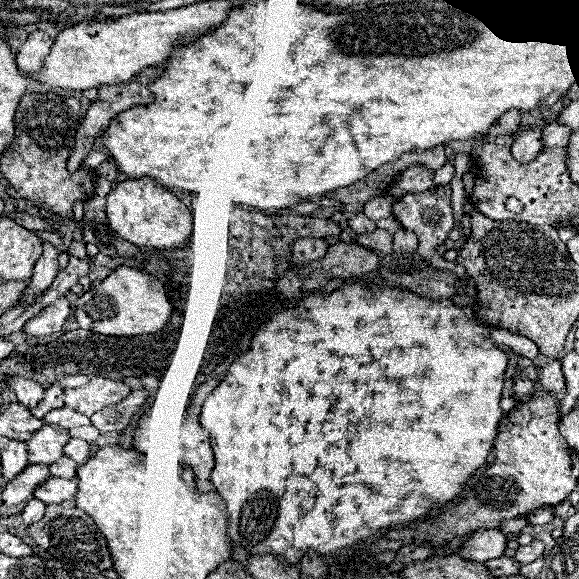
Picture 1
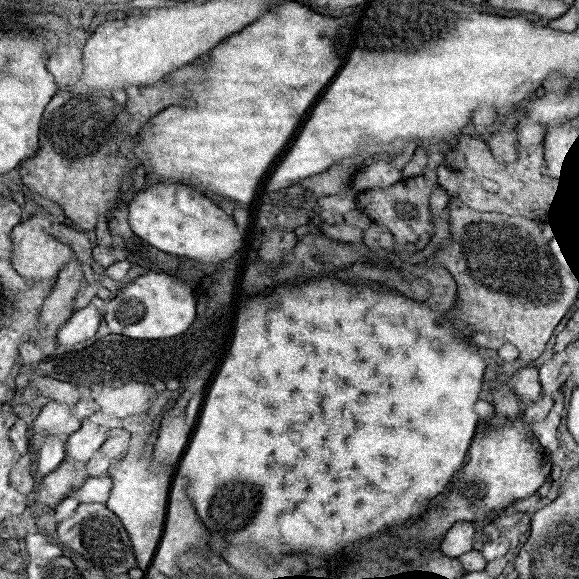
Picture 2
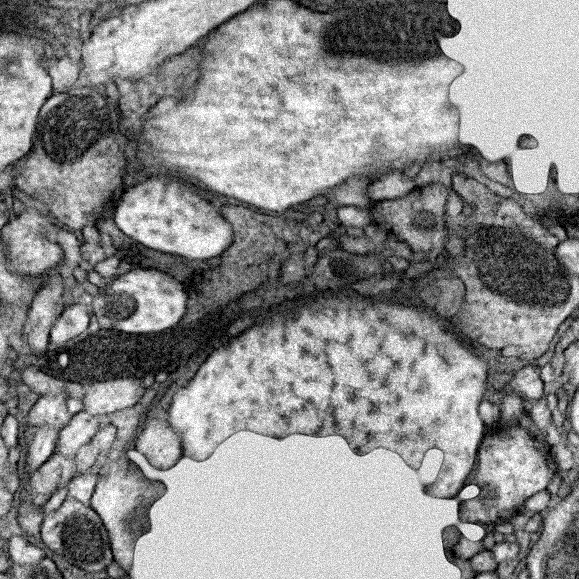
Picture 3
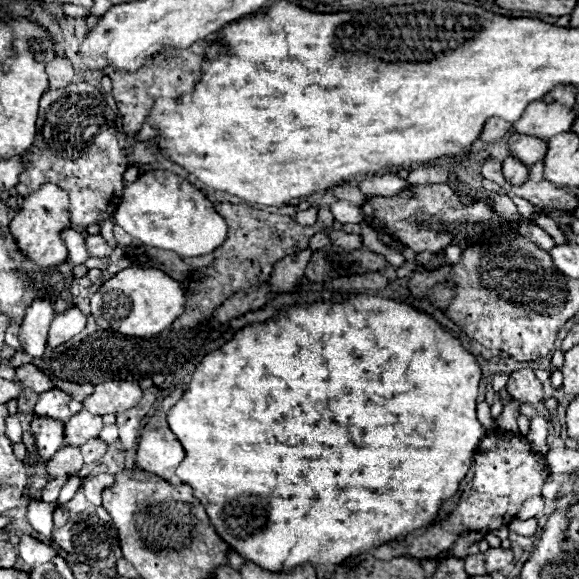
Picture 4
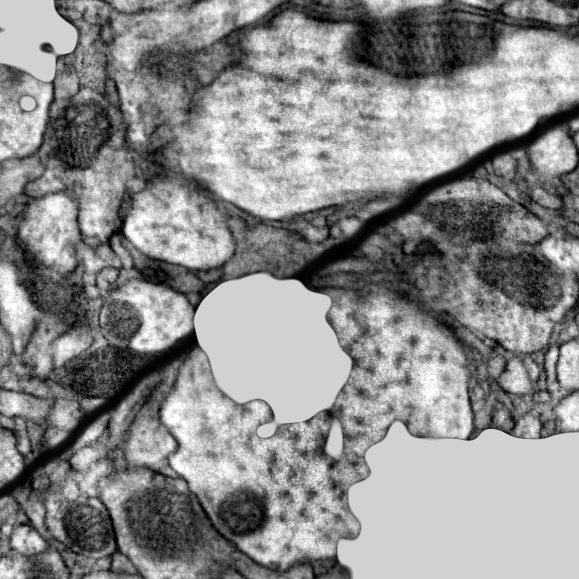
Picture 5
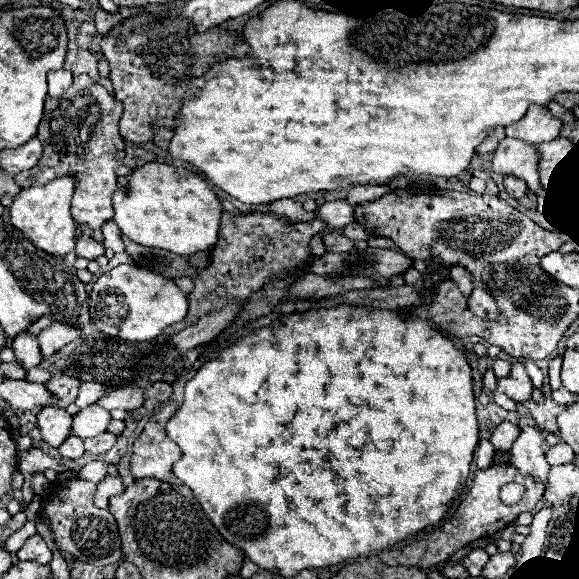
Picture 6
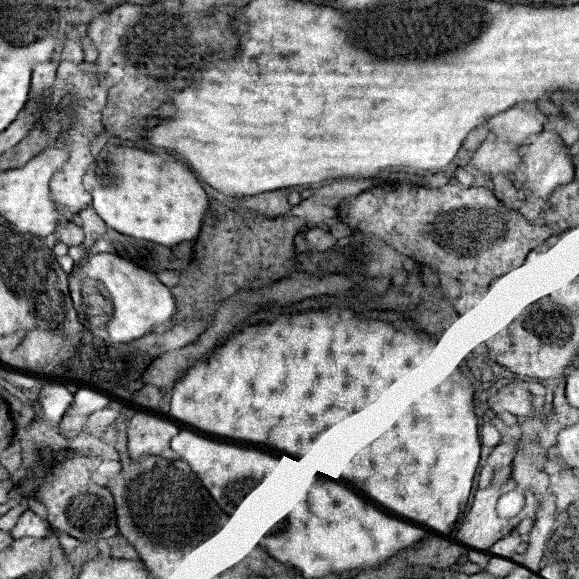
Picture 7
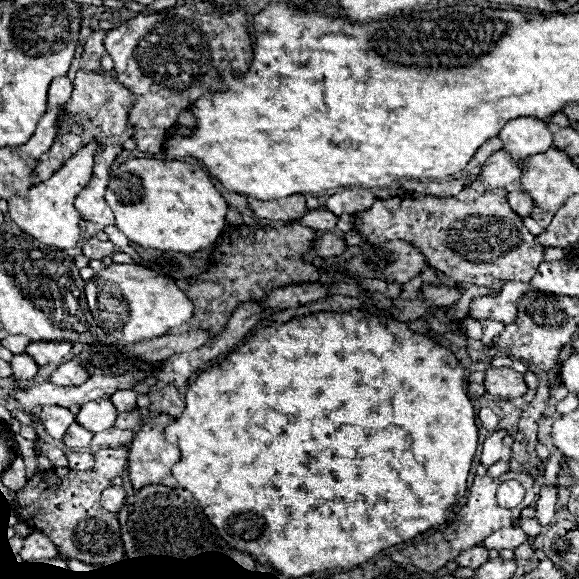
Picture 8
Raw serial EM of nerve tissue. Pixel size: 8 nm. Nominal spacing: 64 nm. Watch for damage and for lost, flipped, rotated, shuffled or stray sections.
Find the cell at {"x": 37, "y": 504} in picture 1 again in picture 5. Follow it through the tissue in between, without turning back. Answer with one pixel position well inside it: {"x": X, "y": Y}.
{"x": 56, "y": 471}

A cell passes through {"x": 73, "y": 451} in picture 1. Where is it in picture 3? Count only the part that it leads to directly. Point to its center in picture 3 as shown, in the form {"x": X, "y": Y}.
{"x": 106, "y": 438}

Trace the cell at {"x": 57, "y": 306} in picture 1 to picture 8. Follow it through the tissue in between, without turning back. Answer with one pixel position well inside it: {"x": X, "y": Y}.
{"x": 45, "y": 352}

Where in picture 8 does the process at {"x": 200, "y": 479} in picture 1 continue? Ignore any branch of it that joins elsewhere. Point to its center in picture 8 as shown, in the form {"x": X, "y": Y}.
{"x": 151, "y": 458}

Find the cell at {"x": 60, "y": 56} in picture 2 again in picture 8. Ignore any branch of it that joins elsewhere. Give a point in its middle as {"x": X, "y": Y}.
{"x": 61, "y": 89}

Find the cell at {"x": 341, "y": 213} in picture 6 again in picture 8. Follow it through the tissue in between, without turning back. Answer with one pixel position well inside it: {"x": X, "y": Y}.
{"x": 322, "y": 220}

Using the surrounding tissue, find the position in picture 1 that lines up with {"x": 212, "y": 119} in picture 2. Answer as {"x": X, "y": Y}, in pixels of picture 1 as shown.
{"x": 179, "y": 117}

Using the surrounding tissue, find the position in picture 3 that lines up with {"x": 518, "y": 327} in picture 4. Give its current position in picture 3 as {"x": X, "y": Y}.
{"x": 518, "y": 325}

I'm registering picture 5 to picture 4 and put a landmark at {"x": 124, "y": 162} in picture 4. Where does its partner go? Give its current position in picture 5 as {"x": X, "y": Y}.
{"x": 132, "y": 173}

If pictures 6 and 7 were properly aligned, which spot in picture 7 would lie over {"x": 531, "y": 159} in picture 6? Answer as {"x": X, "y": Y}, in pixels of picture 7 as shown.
{"x": 519, "y": 150}

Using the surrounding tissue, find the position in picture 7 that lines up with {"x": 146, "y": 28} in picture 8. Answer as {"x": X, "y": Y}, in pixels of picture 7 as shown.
{"x": 132, "y": 18}

